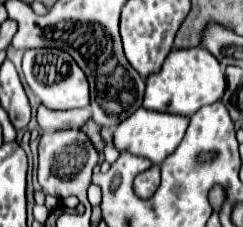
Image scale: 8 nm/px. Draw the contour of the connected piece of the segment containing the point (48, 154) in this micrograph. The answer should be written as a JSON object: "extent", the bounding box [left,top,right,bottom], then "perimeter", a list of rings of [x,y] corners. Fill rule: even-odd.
{"extent":[39,130,99,204],"perimeter":[[[63,130],[63,132],[45,132],[39,140],[39,184],[43,192],[67,198],[77,196],[83,204],[87,204],[87,188],[91,184],[91,170],[99,162],[99,154],[93,148],[91,140],[81,130]]]}

